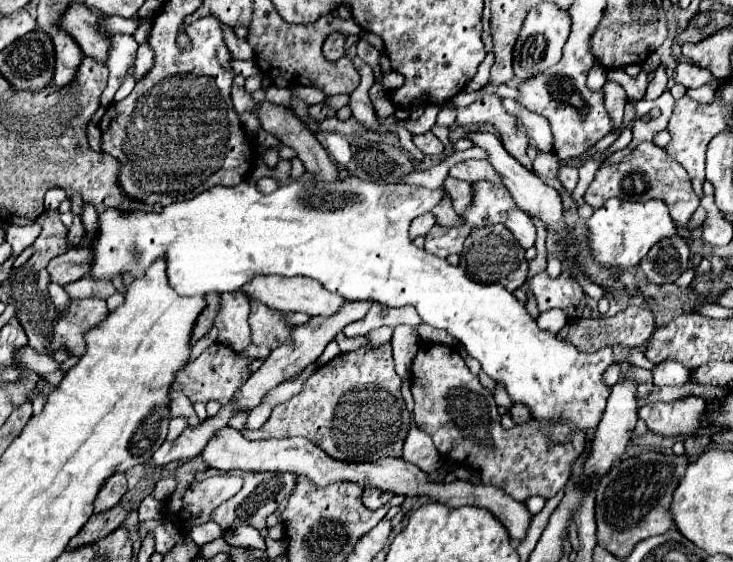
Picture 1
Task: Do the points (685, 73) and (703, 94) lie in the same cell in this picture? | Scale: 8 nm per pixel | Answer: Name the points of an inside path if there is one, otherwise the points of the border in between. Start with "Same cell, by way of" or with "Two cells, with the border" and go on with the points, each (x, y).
Two cells, with the border (688, 89), (697, 89), (706, 84), (710, 84), (715, 92)

